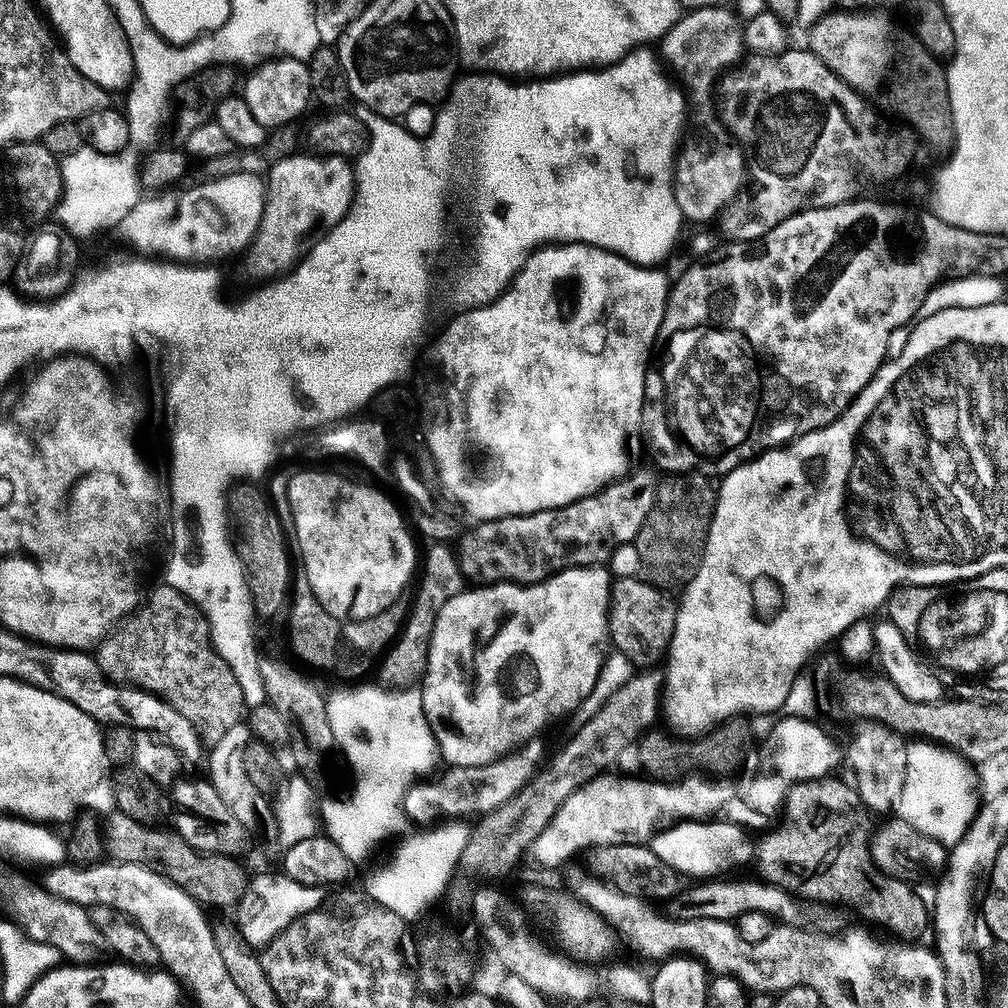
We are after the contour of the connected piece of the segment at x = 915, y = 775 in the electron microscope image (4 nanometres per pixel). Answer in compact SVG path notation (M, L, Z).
M943 746L934 753L936 768L924 768L923 751L910 750L906 754L906 778L902 786L902 810L899 819L910 822L914 830L934 838L940 844L953 846L967 834L982 800L978 795L977 769L959 753Z

